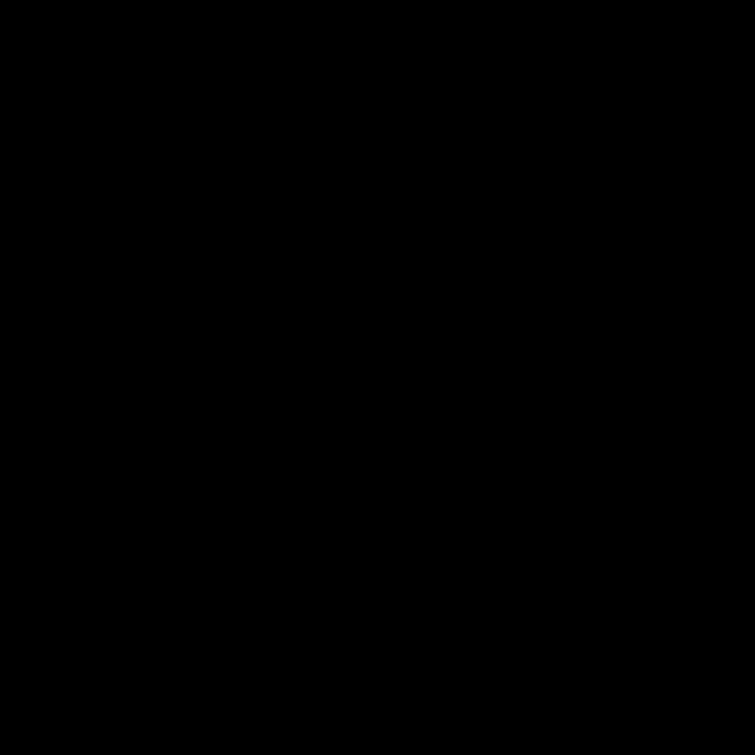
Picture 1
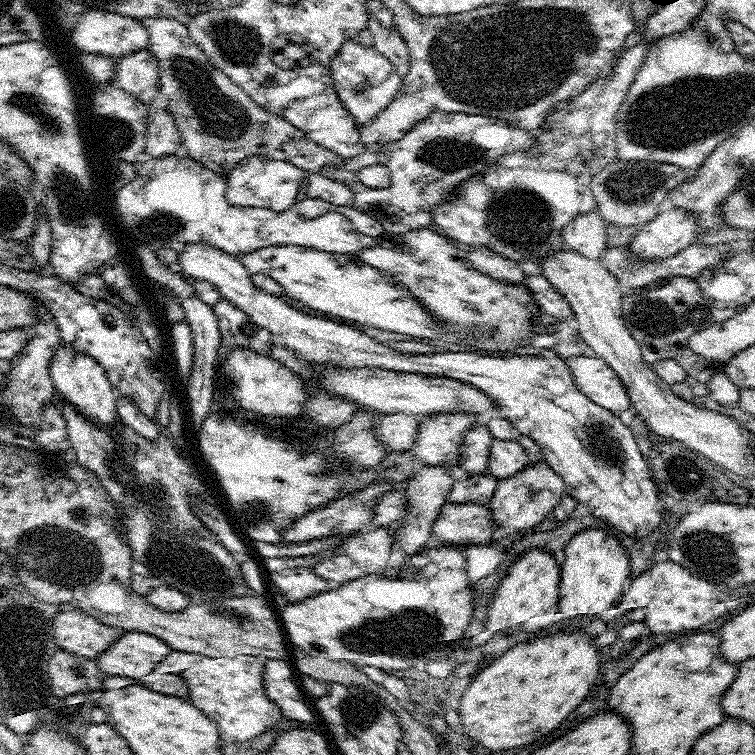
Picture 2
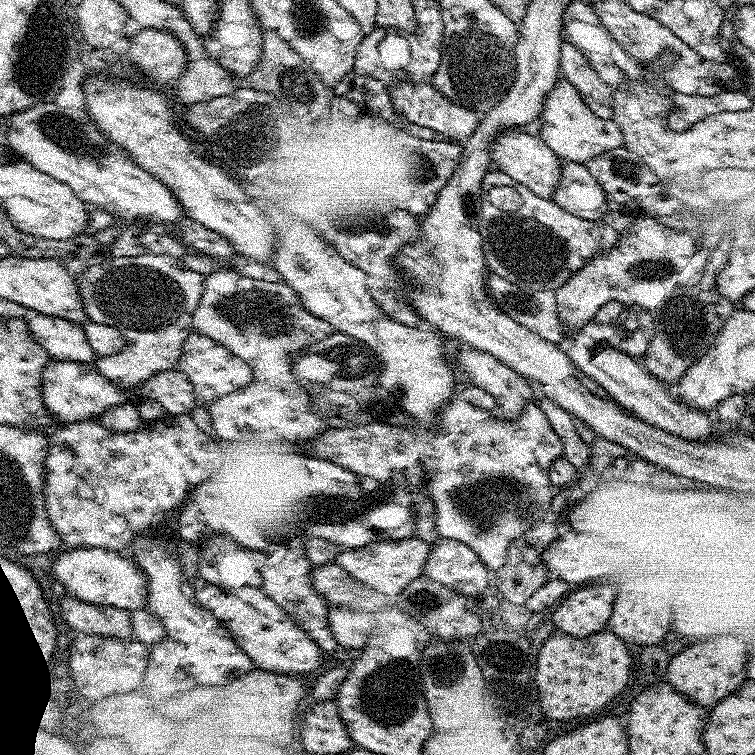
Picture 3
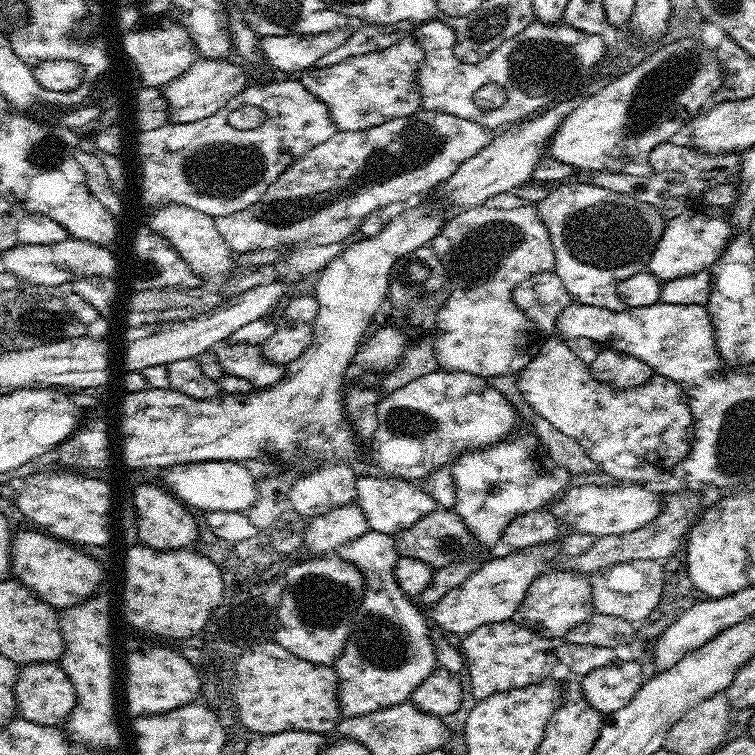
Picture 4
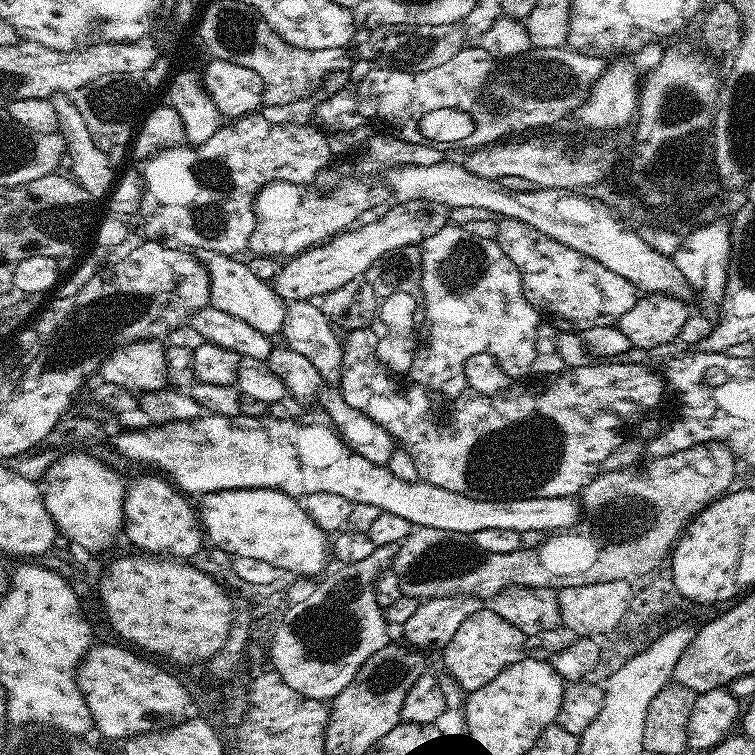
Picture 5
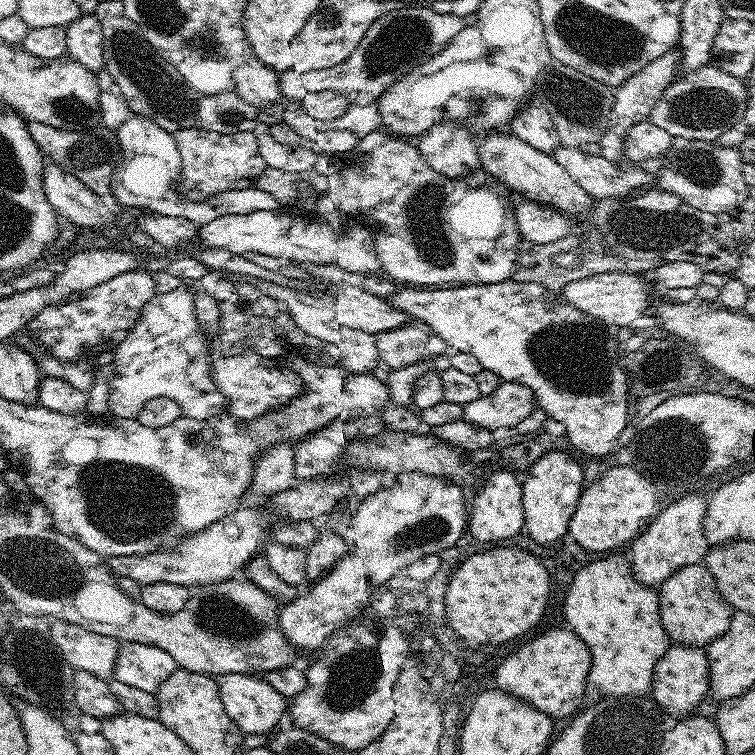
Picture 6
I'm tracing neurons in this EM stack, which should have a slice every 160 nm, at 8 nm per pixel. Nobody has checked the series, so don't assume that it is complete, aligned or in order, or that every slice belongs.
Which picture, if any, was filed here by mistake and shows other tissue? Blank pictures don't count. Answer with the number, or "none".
none

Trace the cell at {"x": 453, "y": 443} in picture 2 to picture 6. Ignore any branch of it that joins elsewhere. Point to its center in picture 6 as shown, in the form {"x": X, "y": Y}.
{"x": 398, "y": 349}

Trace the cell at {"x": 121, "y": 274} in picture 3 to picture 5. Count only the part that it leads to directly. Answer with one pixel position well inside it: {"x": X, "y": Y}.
{"x": 569, "y": 291}

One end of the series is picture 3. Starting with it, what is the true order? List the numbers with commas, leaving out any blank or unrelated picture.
3, 4, 5, 6, 2

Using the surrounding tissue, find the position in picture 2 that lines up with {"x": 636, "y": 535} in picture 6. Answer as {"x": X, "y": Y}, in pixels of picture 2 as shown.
{"x": 714, "y": 629}

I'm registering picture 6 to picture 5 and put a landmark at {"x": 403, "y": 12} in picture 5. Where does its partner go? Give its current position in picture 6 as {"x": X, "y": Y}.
{"x": 224, "y": 76}

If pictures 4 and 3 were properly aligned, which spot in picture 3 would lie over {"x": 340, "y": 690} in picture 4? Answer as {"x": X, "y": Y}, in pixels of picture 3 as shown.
{"x": 427, "y": 754}

